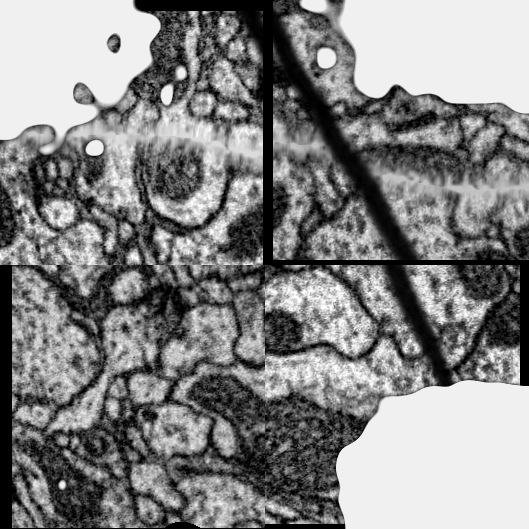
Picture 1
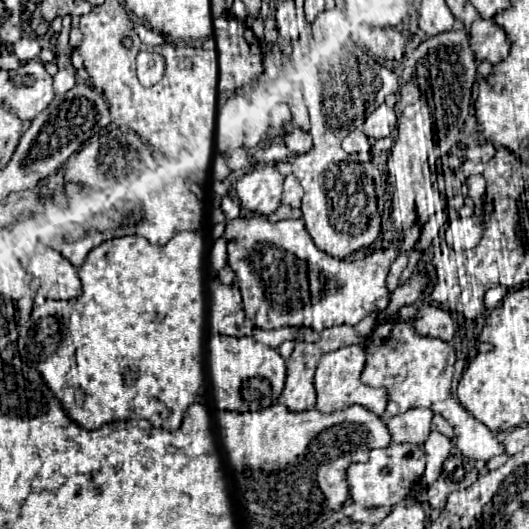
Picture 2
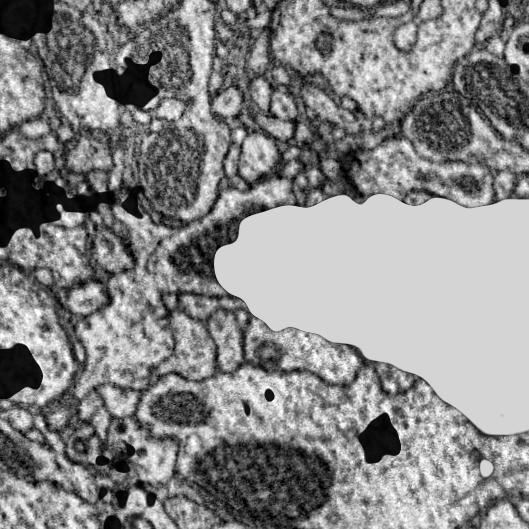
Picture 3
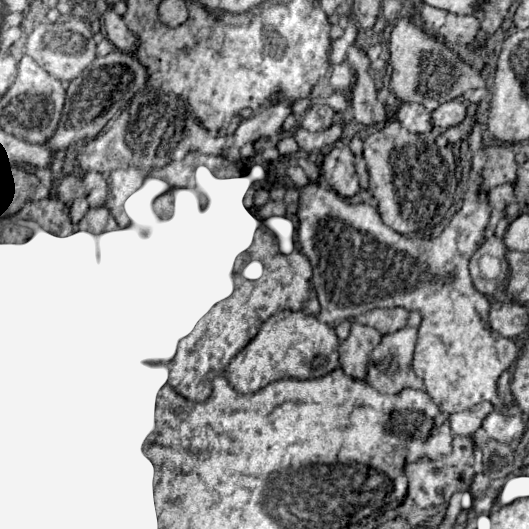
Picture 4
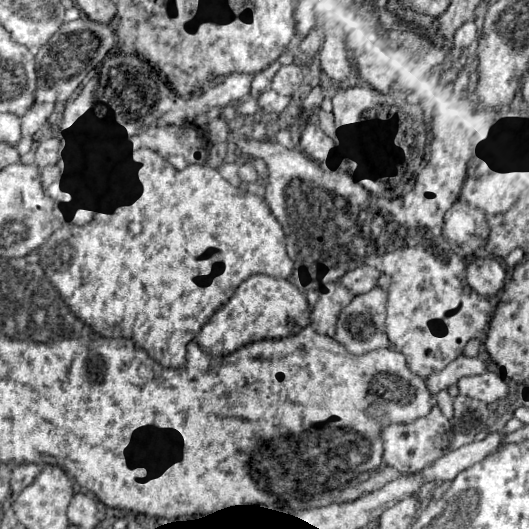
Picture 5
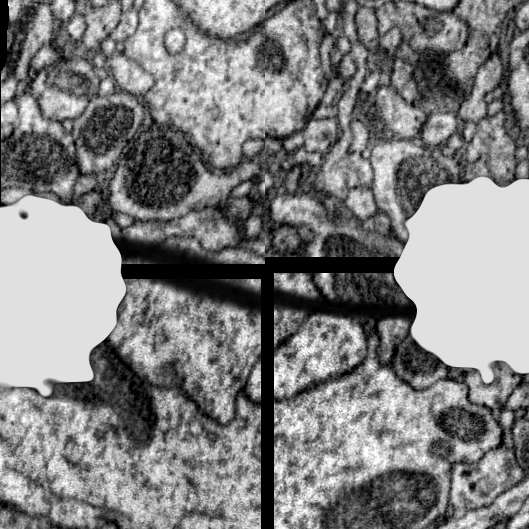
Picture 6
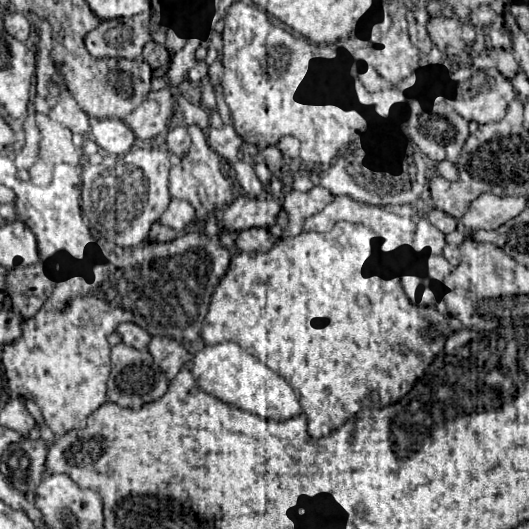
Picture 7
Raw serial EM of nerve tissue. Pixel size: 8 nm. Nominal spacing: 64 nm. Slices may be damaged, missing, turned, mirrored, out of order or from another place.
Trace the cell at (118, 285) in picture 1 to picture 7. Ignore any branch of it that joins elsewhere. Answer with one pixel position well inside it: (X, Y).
(3, 327)

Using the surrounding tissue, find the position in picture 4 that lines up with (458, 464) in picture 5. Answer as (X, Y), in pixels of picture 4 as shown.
(484, 503)

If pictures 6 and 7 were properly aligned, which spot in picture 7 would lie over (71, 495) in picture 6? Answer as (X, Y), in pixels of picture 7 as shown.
(467, 512)

